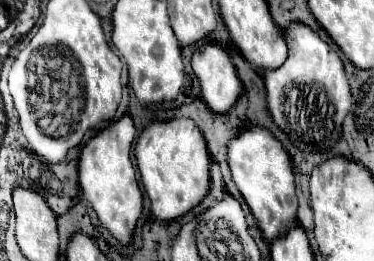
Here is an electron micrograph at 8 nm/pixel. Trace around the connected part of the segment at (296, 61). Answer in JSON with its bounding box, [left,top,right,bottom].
[264,21,352,153]

